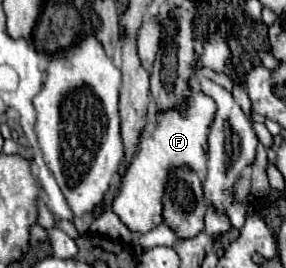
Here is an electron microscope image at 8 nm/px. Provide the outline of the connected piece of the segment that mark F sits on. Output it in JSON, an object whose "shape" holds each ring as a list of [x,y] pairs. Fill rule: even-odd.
{"shape":[[[194,92],[190,96],[190,104],[186,112],[168,110],[164,114],[156,114],[154,124],[142,134],[138,152],[134,160],[128,164],[120,192],[112,202],[112,210],[120,216],[120,220],[132,232],[148,232],[150,228],[162,224],[162,204],[160,198],[164,194],[164,184],[168,180],[168,172],[176,166],[186,166],[192,170],[206,170],[206,148],[208,148],[208,128],[214,116],[214,100],[204,96],[202,92]]]}

